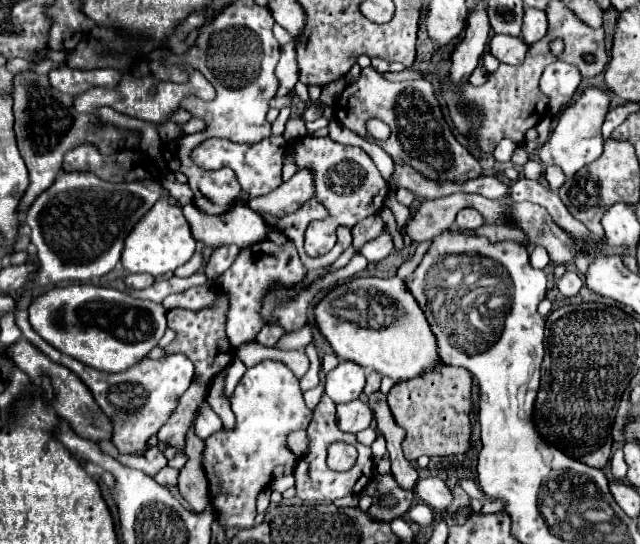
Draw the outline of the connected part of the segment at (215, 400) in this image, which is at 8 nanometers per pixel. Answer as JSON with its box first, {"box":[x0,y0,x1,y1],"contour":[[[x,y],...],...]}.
{"box":[206,372,236,428],"contour":[[[226,372],[218,374],[212,380],[210,390],[208,390],[208,396],[206,396],[206,402],[222,418],[224,428],[234,428],[236,426],[236,418],[234,418],[234,414],[230,410],[230,400],[224,396],[224,378],[226,378]]]}

